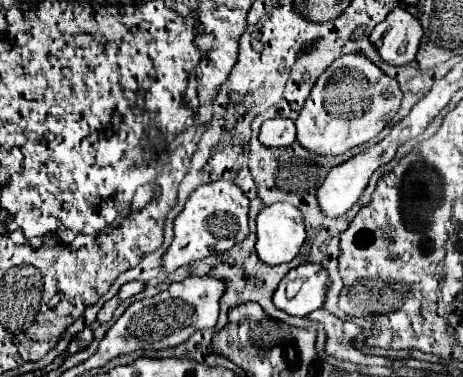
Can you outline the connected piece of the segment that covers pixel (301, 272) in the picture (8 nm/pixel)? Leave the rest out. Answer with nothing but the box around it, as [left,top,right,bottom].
[273,263,329,317]

